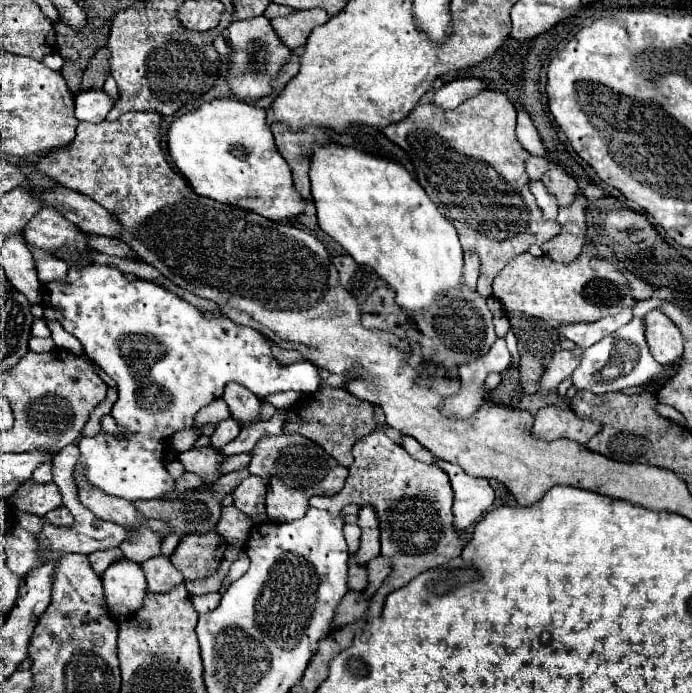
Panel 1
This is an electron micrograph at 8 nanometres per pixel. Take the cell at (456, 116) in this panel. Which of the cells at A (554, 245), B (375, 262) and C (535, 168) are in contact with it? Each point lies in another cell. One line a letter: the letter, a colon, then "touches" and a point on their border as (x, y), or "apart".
A: touches (556, 235)
B: touches (440, 212)
C: touches (525, 166)

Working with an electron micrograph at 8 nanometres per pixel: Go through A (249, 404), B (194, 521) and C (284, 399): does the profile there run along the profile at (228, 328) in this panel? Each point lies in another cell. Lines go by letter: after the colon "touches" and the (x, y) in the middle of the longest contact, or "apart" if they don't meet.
A: touches (244, 386)
B: touches (148, 499)
C: touches (283, 391)

